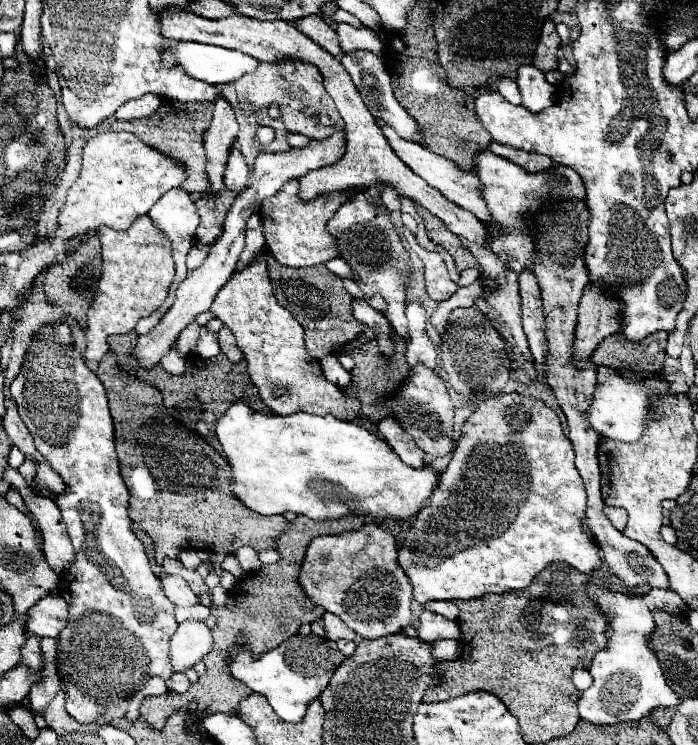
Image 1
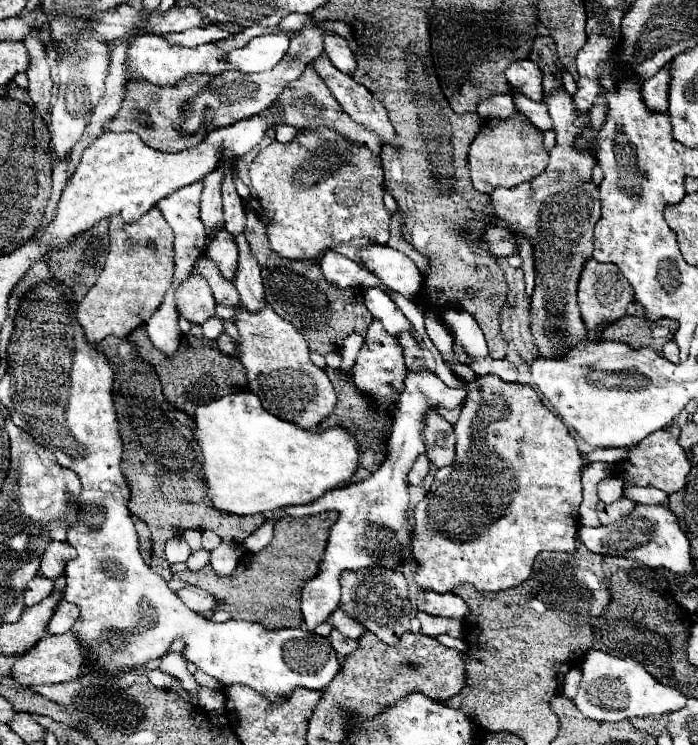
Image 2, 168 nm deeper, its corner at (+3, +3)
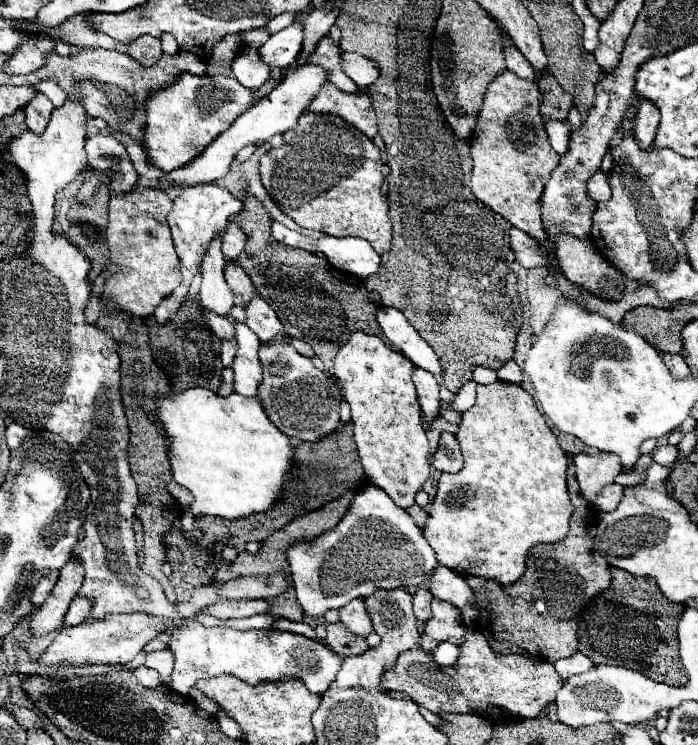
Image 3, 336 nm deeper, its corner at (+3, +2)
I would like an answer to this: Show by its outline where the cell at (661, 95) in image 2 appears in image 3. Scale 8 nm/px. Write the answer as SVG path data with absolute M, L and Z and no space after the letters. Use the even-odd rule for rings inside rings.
M640 100L634 128L632 128L632 134L638 140L640 150L648 150L652 146L658 120L660 120L660 112L656 110L656 106L652 106L652 102L648 100Z

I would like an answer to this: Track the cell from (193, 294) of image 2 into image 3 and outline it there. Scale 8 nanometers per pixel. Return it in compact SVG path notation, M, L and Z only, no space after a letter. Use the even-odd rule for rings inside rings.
M204 310L204 312L206 312L206 318L208 318L208 322L210 322L212 332L214 332L220 340L234 340L236 330L234 330L234 324L232 324L228 318L218 316L218 314L212 314L212 312L208 312L208 310Z

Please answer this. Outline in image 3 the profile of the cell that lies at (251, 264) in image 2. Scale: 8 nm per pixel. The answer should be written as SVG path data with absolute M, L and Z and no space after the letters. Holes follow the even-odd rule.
M254 296L252 302L246 308L246 316L248 316L248 328L260 336L262 342L270 342L276 336L284 334L284 328L280 326L280 320L276 318L276 312L260 298Z

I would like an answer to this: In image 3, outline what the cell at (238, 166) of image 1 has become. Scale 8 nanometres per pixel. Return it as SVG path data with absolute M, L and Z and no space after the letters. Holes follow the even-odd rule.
M230 222L222 236L222 254L224 254L226 262L238 260L240 252L244 250L244 242L246 242L246 236L240 230L240 226L236 222Z

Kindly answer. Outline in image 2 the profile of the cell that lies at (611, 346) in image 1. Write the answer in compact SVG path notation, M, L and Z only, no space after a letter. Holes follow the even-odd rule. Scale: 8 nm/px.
M622 317L614 323L610 323L604 331L600 331L598 339L606 341L624 341L632 345L632 349L644 349L650 347L658 355L662 353L662 345L670 341L676 333L678 325L670 319L660 321L648 321L644 317Z

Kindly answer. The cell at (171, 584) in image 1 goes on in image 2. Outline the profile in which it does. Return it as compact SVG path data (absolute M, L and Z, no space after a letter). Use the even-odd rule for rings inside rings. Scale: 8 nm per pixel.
M186 585L186 587L178 589L176 595L180 597L180 601L186 607L190 607L196 613L210 613L214 609L214 605L216 605L216 599L210 593L206 593L204 589L198 589L198 587Z

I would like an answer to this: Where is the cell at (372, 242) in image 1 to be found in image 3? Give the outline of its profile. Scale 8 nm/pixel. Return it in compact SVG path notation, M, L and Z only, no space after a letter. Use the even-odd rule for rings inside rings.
M416 368L414 370L414 376L412 376L414 384L416 384L416 390L418 390L418 400L420 400L420 406L422 406L422 414L424 414L424 420L428 424L428 428L432 430L434 428L434 422L440 414L440 396L438 396L438 380L426 372L426 370L420 370Z

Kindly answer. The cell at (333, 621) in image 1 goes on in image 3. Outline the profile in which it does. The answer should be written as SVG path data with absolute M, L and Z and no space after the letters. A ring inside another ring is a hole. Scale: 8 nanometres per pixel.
M356 598L350 604L346 604L344 608L340 608L340 622L344 622L348 626L348 630L352 630L358 636L368 636L374 630L370 614L364 604L364 598Z

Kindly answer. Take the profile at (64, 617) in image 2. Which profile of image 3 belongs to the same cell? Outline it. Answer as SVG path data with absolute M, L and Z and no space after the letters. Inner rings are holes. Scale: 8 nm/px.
M76 596L68 608L68 614L64 618L66 626L76 626L82 624L90 618L90 610L92 610L92 600L84 598L84 596Z

